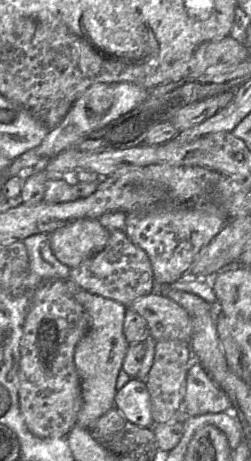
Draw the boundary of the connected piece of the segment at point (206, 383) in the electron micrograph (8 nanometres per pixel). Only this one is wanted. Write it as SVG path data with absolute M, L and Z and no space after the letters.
M194 359L187 371L182 416L193 417L232 410L231 398L211 379L201 364Z

